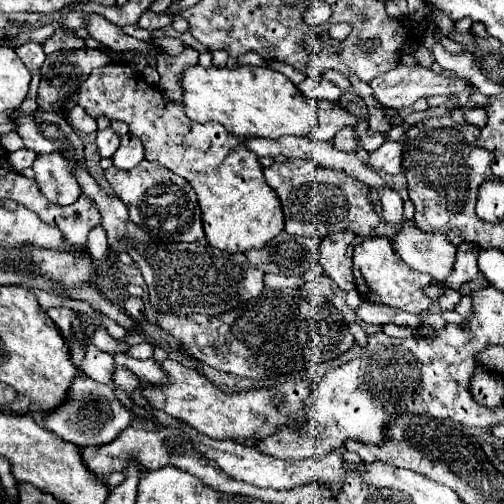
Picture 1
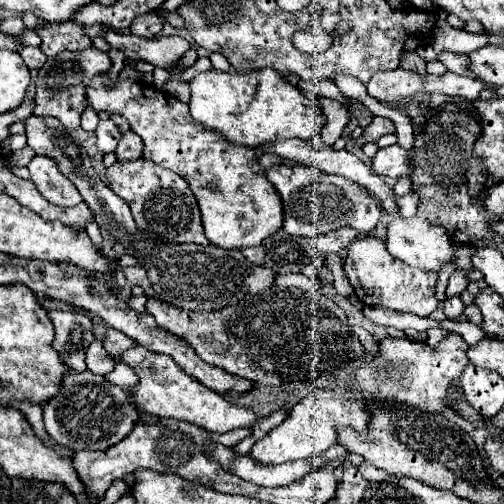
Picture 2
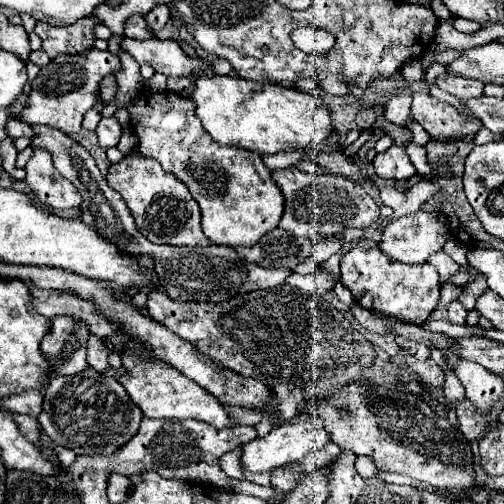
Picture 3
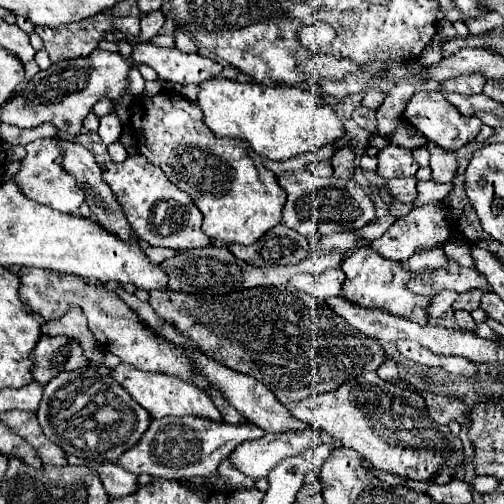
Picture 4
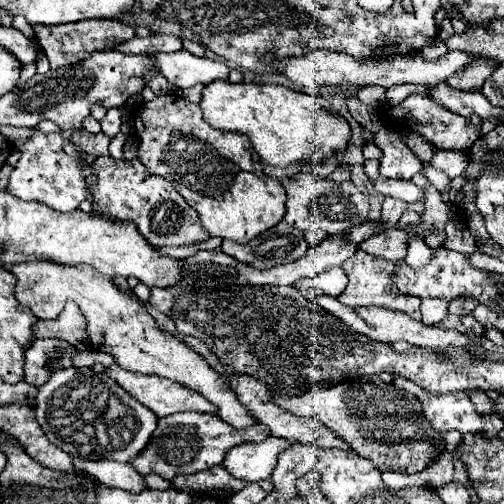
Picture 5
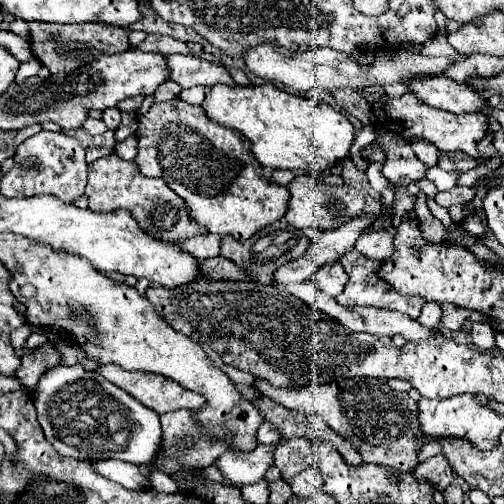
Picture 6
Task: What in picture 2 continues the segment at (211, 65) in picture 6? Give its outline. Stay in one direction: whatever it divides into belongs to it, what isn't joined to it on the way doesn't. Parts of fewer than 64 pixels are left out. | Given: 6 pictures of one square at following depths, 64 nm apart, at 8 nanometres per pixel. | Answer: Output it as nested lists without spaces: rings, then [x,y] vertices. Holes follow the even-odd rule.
[[[104,26],[100,34],[112,48],[122,50],[126,58],[144,60],[160,68],[172,68],[176,60],[190,48],[190,44],[180,36],[168,38],[140,38],[134,34],[122,34]]]

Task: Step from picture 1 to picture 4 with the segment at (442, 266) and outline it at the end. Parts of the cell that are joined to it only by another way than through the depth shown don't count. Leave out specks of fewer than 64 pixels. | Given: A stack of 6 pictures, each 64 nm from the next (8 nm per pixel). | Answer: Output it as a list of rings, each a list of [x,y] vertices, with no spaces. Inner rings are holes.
[[[430,202],[430,204],[424,204],[422,208],[416,208],[412,210],[410,214],[398,218],[378,240],[374,240],[370,246],[384,258],[388,260],[396,260],[396,262],[402,262],[406,264],[410,260],[410,256],[416,252],[416,250],[432,250],[436,248],[438,244],[446,242],[450,238],[450,218],[448,218],[448,212],[442,208],[444,204],[442,202]]]

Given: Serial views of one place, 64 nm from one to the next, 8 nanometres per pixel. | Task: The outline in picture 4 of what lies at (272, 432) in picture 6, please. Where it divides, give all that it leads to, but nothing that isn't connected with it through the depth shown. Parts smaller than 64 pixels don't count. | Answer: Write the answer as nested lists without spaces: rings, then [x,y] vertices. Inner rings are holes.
[[[182,416],[182,418],[160,418],[152,420],[148,426],[148,432],[140,438],[140,444],[136,448],[130,448],[120,456],[120,460],[112,460],[112,464],[122,466],[124,470],[132,474],[150,474],[158,478],[170,478],[170,480],[190,480],[194,476],[202,478],[214,478],[218,474],[218,464],[224,460],[224,456],[230,456],[230,452],[246,442],[264,436],[266,432],[256,424],[218,424],[206,418],[198,416]]]

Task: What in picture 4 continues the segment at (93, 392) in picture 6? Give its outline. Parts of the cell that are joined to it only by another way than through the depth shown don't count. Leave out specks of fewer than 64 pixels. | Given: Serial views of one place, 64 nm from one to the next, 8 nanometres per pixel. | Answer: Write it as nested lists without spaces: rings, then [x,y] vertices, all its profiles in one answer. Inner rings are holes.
[[[88,364],[76,372],[62,372],[56,378],[52,378],[44,386],[44,396],[42,396],[40,410],[36,412],[36,416],[38,416],[38,422],[40,422],[46,438],[50,438],[54,444],[58,444],[64,452],[70,452],[84,460],[100,460],[100,462],[114,460],[124,450],[134,446],[150,424],[150,414],[138,402],[134,402],[132,396],[112,376],[98,374],[96,366],[92,366],[92,364]]]

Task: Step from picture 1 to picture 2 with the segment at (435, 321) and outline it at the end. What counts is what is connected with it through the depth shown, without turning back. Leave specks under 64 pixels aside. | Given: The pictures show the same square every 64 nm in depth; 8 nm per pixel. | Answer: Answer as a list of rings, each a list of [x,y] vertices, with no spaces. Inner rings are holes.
[[[449,319],[439,320],[437,321],[437,327],[449,332],[458,332],[470,346],[477,344],[482,338],[486,337],[486,332],[468,320],[459,322]]]

